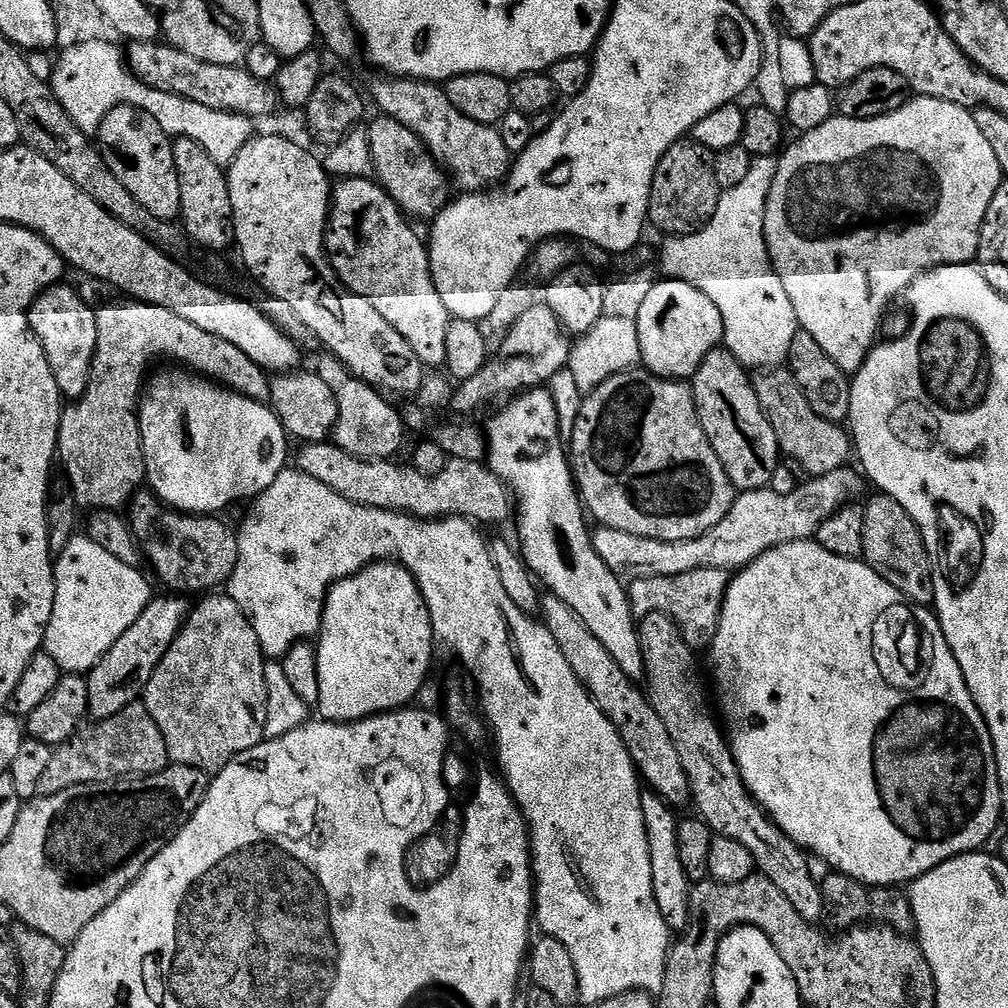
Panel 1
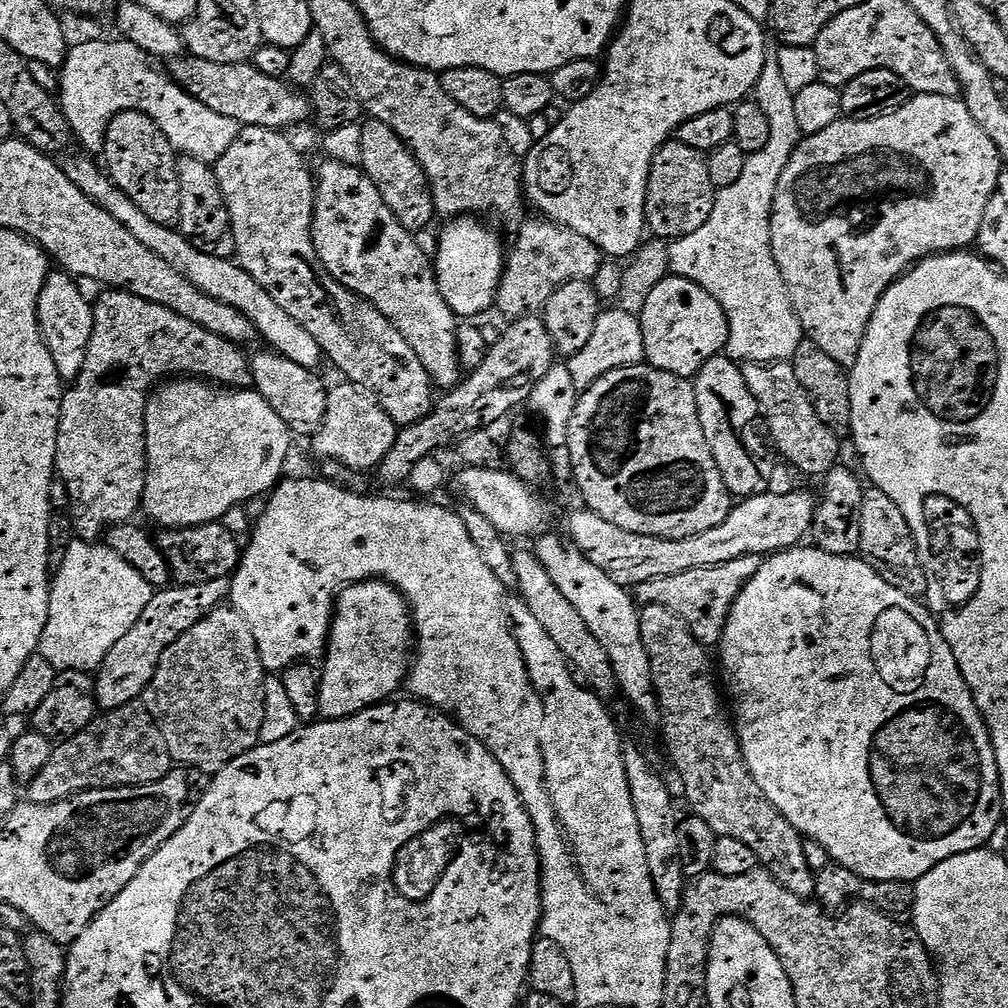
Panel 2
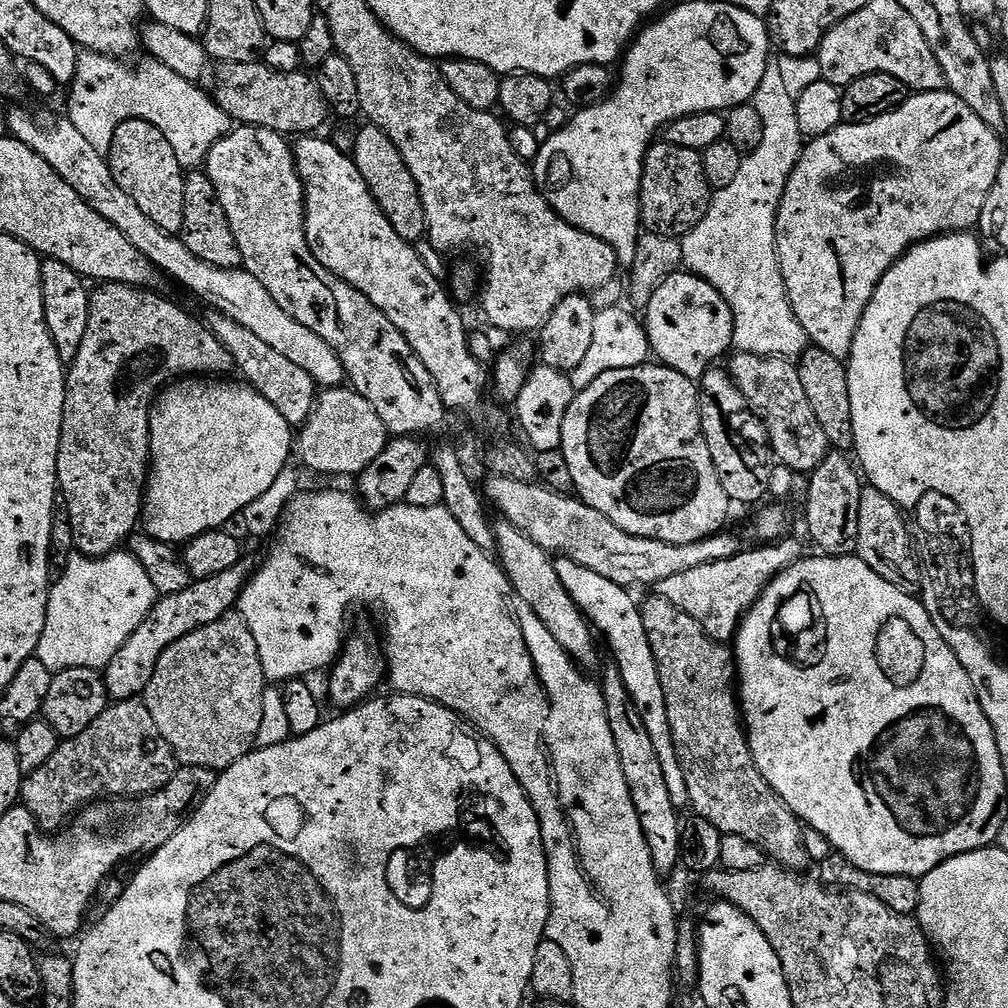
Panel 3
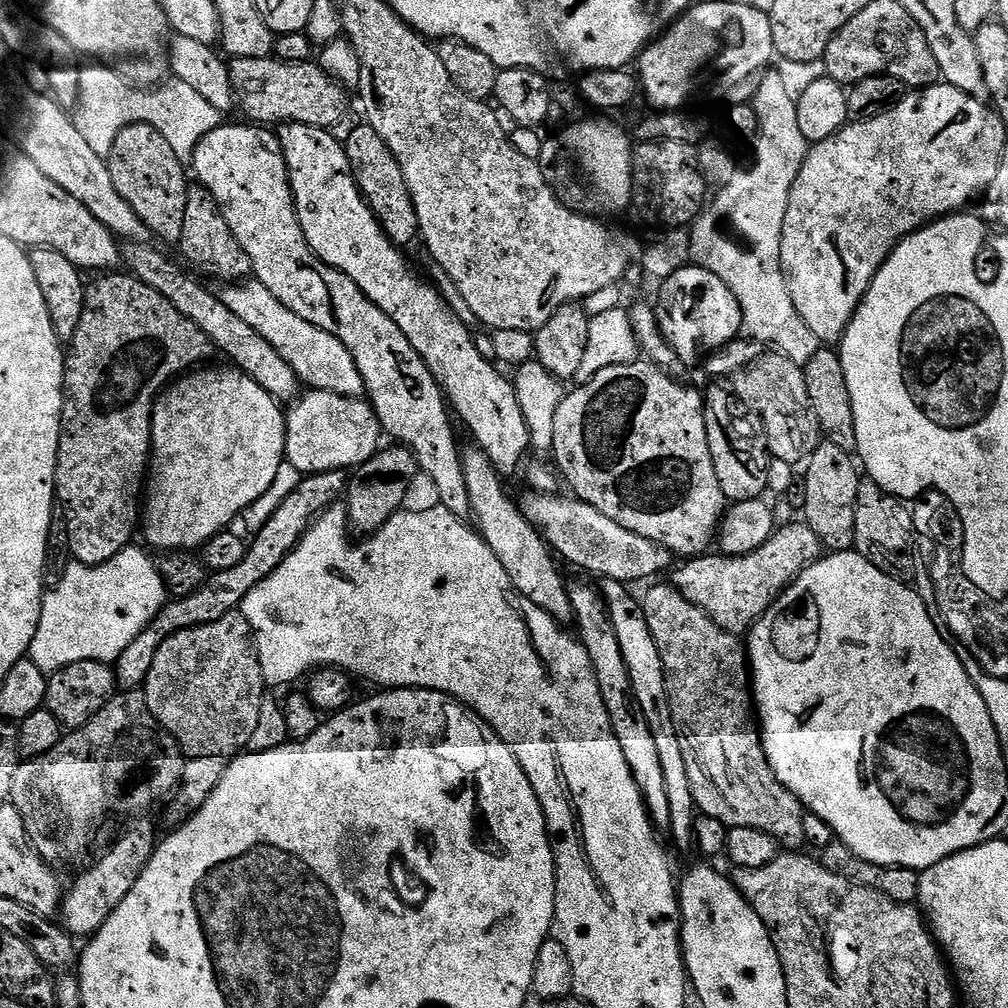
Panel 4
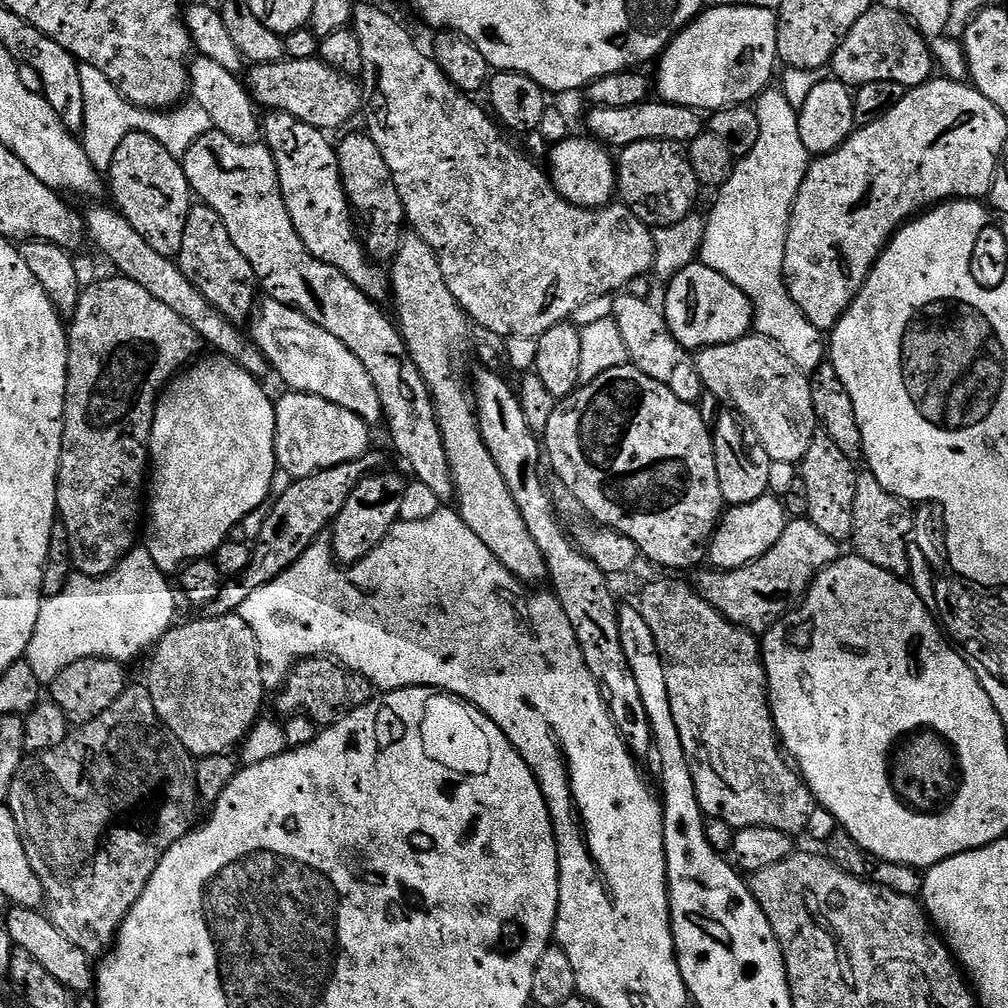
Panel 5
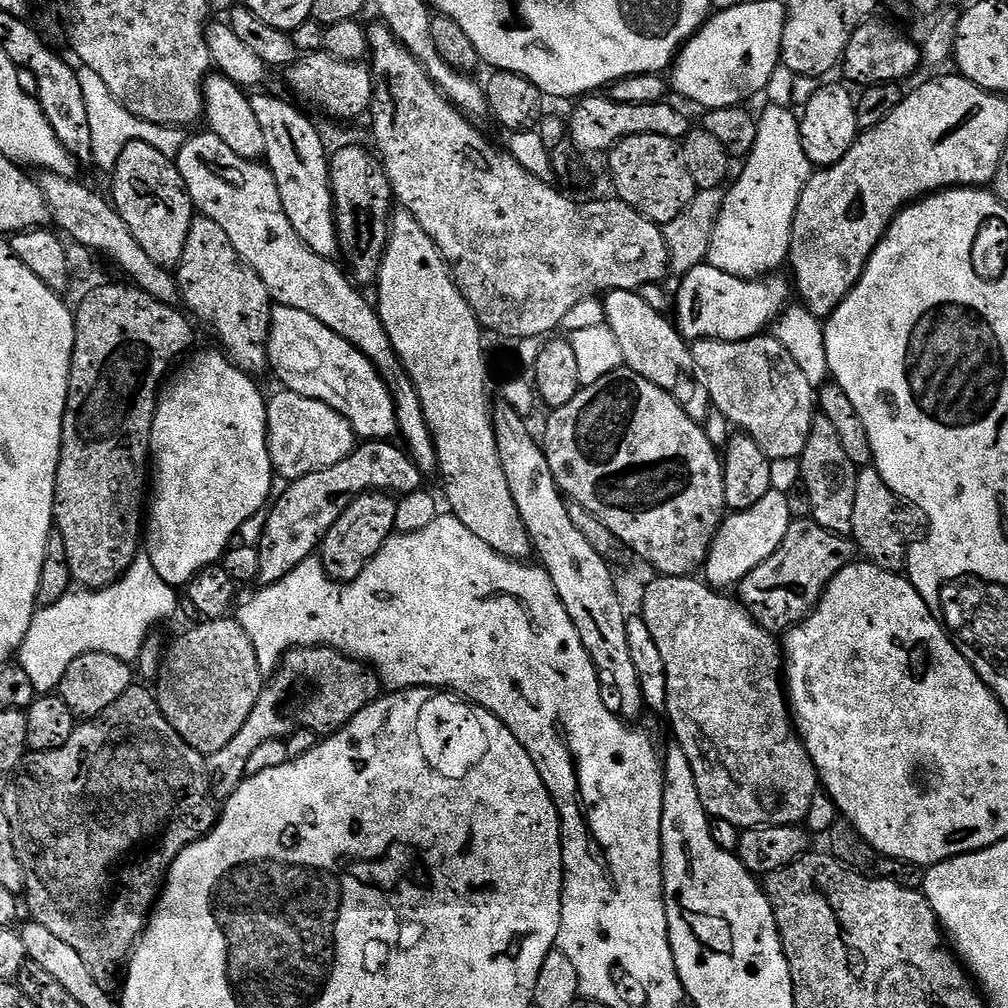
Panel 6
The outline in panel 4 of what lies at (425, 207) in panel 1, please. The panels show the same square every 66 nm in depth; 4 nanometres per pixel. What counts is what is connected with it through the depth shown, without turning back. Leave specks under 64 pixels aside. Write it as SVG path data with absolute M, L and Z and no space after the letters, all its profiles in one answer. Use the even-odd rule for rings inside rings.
M360 122L360 125L349 134L348 140L346 139L346 147L348 161L360 187L360 193L364 195L364 201L378 218L384 233L397 246L417 243L420 235L418 214L414 210L414 202L410 198L402 166L398 166L394 154L390 154L390 146L386 146L386 142L378 138L376 131L367 122Z

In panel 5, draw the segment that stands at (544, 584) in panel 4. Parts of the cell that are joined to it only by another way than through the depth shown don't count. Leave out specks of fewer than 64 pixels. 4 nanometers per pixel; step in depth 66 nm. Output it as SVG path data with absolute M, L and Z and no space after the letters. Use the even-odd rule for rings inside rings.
M415 234L405 239L396 259L391 261L390 292L394 300L396 296L395 319L400 335L428 384L436 407L436 421L455 480L454 504L462 522L466 522L466 526L486 542L490 554L494 554L510 574L517 576L521 584L543 585L540 583L549 579L546 558L542 558L538 542L534 542L530 530L526 530L526 518L522 518L522 510L518 510L514 503L506 478L502 478L502 470L498 470L498 462L494 462L494 454L486 448L476 417L476 398L469 381L468 384L464 381L464 372L456 357L456 344L467 338L470 321L457 306L454 294L450 294L450 286L446 286L446 278L442 278L442 266L434 250L430 250L428 243Z

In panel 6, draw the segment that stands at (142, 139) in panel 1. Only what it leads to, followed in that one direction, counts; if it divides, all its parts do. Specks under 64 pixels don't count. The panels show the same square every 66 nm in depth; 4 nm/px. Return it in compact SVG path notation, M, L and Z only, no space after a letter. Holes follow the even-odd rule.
M132 142L122 150L111 180L110 199L126 226L130 226L130 234L138 238L138 246L142 246L158 266L175 269L186 250L194 219L194 205L182 174L176 169L175 159L154 150L154 146L146 142Z

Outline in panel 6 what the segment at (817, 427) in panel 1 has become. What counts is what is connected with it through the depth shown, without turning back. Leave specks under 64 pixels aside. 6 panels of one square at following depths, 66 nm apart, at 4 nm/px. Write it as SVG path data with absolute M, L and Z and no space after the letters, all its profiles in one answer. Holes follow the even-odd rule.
M761 334L749 340L698 340L691 345L691 349L695 371L702 377L717 413L721 412L730 423L737 424L743 435L754 438L769 460L801 456L810 438L812 417L818 408L817 397L814 385L806 379L806 374L802 374L802 366L790 358L790 350L786 350L775 335Z

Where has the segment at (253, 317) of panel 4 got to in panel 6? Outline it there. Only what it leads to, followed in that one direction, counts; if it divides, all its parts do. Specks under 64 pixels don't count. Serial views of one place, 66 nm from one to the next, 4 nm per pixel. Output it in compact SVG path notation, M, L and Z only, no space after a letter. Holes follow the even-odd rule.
M276 304L272 309L272 325L268 335L268 363L271 371L276 371L276 376L281 380L283 387L294 394L302 394L306 398L314 398L318 402L326 402L342 418L350 422L361 441L386 440L391 441L398 432L396 423L396 404L392 401L392 391L388 383L382 379L380 372L346 338L334 334L318 318L306 314L306 310L294 310L285 304Z

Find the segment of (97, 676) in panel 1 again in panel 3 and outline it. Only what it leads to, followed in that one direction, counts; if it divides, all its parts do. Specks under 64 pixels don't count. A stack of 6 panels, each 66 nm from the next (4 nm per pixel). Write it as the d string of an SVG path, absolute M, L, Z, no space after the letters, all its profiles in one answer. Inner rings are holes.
M242 558L230 566L230 570L222 570L222 574L214 574L205 580L193 579L192 585L186 590L159 597L150 614L146 614L142 626L138 626L138 630L126 638L122 650L118 650L118 654L114 654L114 658L110 658L102 670L109 701L143 697L146 686L150 686L150 678L154 678L154 666L158 666L158 658L162 658L162 654L166 654L166 650L174 646L178 638L194 634L194 630L210 626L210 622L218 622L218 618L229 615L239 605L244 587L252 579L257 567L257 561Z

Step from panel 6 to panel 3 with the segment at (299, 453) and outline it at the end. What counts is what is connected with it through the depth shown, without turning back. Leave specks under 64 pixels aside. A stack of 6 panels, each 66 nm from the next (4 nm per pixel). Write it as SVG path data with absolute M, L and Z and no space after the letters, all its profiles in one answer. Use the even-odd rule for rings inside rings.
M348 386L325 388L317 395L308 420L299 429L298 456L300 452L301 462L312 472L325 472L328 476L356 478L359 477L362 470L366 470L366 466L370 466L370 462L374 462L374 458L378 458L378 454L382 454L389 439L390 434L386 430L382 418L378 418L378 410L374 410L374 406L370 406L370 402L366 402L366 398L362 398L362 394L358 394Z

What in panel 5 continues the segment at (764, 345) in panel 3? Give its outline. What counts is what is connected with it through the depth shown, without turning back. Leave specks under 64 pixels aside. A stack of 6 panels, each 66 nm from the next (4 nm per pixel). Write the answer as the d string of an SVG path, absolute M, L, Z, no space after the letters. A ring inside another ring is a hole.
M769 86L756 97L754 107L758 114L758 142L754 146L754 150L749 156L741 156L735 161L732 169L732 176L724 183L715 193L716 201L712 204L712 213L707 213L704 221L704 241L700 247L698 257L699 263L710 266L710 270L718 270L718 274L722 274L722 278L730 278L730 282L734 282L734 286L738 286L738 290L742 290L752 300L752 311L754 313L754 332L755 335L765 336L767 340L772 340L786 354L786 358L790 358L790 362L794 362L794 366L798 366L805 374L816 373L821 364L826 360L826 336L818 327L811 324L806 318L806 314L802 314L802 310L798 310L796 303L790 298L788 293L788 285L784 282L784 259L786 258L786 238L788 237L788 223L792 217L792 207L798 198L798 190L802 186L802 182L808 173L808 165L810 157L806 146L802 146L802 134L798 134L798 108L795 103L788 101L788 96L784 92L779 92L776 86Z

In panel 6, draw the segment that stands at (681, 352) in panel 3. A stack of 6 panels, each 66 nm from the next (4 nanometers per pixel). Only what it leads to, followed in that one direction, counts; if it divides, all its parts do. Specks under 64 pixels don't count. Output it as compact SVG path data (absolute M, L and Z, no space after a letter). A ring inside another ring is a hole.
M702 263L698 266L694 266L694 270L690 270L689 272L683 273L682 279L684 280L680 284L680 289L676 292L676 316L674 315L674 323L677 328L679 328L681 334L683 334L684 339L689 342L695 342L698 340L749 340L750 338L754 338L755 336L761 335L765 331L764 328L773 323L775 321L776 317L781 315L785 311L786 305L789 303L788 300L788 288L790 292L790 284L788 281L788 284L786 281L783 280L782 277L780 277L780 274L773 275L771 277L772 280L769 282L769 284L760 284L764 283L761 282L759 279L755 280L743 280L742 278L738 278L734 274L726 274L722 270L718 270L714 265L710 263Z

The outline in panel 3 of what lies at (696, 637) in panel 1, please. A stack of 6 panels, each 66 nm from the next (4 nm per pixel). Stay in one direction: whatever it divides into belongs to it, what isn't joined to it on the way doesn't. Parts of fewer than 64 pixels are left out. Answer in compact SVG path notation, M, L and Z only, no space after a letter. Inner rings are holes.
M785 538L765 543L760 548L741 550L737 556L722 562L710 562L706 566L698 566L694 570L686 570L682 574L673 574L671 578L662 578L654 586L655 595L666 598L666 602L674 602L678 610L690 614L710 634L710 638L728 642L736 635L740 621L756 604L764 593L764 587L778 575L805 559L806 551L793 538Z

